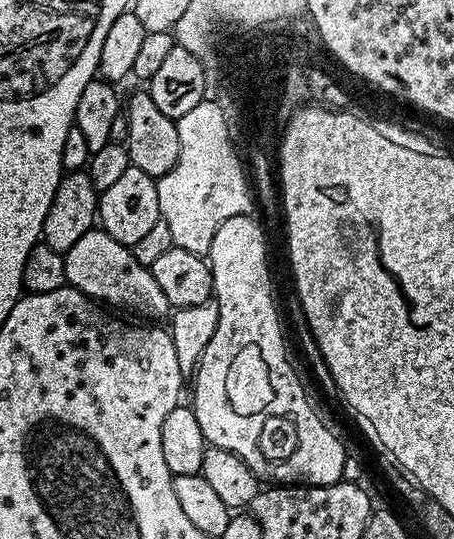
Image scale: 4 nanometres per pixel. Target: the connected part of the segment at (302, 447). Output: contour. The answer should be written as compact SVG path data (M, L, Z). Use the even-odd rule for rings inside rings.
M251 214L229 216L229 220L225 220L225 224L221 224L221 228L217 228L217 236L213 236L213 244L211 245L209 265L215 281L213 298L219 304L219 319L217 320L217 332L213 332L213 340L209 340L209 344L205 344L205 352L201 356L199 367L195 369L193 375L195 395L189 399L197 416L197 424L201 424L201 432L205 436L207 445L225 448L229 452L241 456L241 460L245 460L245 464L249 464L249 468L255 473L256 478L260 480L268 478L268 483L271 484L328 486L344 481L342 469L349 455L348 451L343 450L342 440L319 419L318 412L311 407L311 402L307 399L307 394L303 391L303 386L299 383L299 378L295 375L290 360L287 359L287 346L283 343L283 330L279 327L279 314L275 311L275 298L271 295L271 270L267 267L267 238L263 235L262 224L255 219L255 216Z

